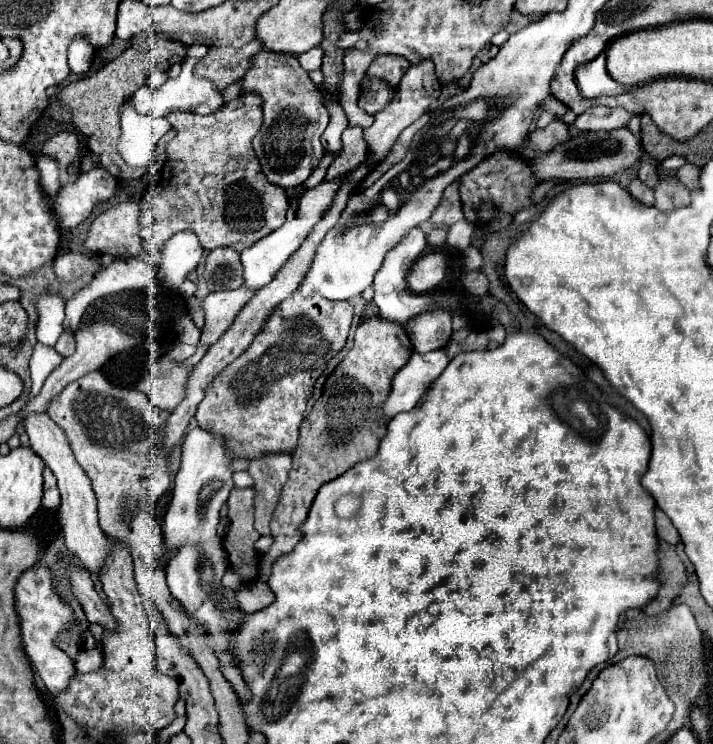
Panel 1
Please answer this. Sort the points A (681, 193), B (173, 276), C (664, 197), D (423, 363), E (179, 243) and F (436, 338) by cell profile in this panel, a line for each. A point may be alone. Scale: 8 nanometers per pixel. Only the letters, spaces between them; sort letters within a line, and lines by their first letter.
A C
B E
D
F

